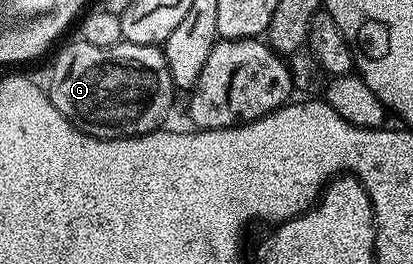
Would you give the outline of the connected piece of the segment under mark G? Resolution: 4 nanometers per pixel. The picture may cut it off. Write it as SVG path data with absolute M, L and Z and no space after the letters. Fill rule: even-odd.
M73 40L69 46L61 48L52 66L52 79L46 85L46 93L54 108L58 108L58 112L62 112L62 116L69 118L79 130L96 138L132 138L135 134L149 134L163 123L160 121L172 106L174 87L160 46L122 40L110 48L94 48L94 44Z

